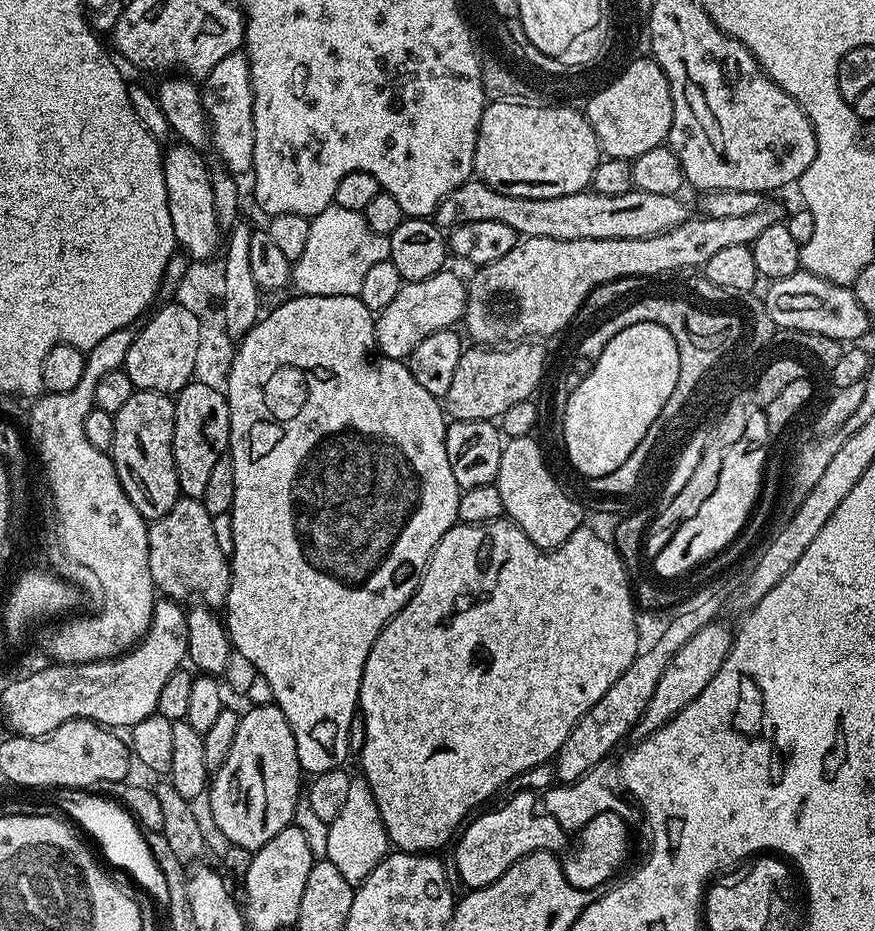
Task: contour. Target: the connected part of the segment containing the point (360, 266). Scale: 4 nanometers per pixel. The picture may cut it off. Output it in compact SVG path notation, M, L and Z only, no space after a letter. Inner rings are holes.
M333 202L322 214L311 217L310 238L306 250L293 263L291 287L301 296L359 296L362 282L374 262L390 257L390 242L370 230L363 212L344 210Z

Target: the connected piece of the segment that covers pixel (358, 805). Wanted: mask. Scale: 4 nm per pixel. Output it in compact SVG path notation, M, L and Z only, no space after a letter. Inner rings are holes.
M352 778L350 790L347 791L346 802L338 816L328 824L328 837L326 838L326 857L354 886L364 883L369 874L382 862L390 851L390 841L386 834L386 826L382 822L382 814L378 810L378 802L374 802L374 794L363 778Z

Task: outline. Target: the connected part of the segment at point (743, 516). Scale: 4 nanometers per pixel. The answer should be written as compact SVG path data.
M752 416L748 421L744 440L740 443L735 442L727 451L727 460L722 463L721 473L718 474L716 493L694 518L676 526L675 531L668 536L666 544L662 546L661 552L655 556L657 577L683 577L683 572L690 571L695 564L700 566L712 560L744 531L761 493L765 464L770 455L768 439L770 433L766 426L766 417Z

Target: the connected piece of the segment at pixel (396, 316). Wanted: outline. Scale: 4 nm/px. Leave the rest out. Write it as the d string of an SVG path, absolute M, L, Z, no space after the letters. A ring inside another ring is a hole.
M451 270L439 272L430 278L407 281L398 290L394 302L390 302L390 306L386 306L375 317L376 347L380 355L407 361L422 338L430 338L430 334L438 330L459 325L463 321L467 301L465 281L460 281Z

